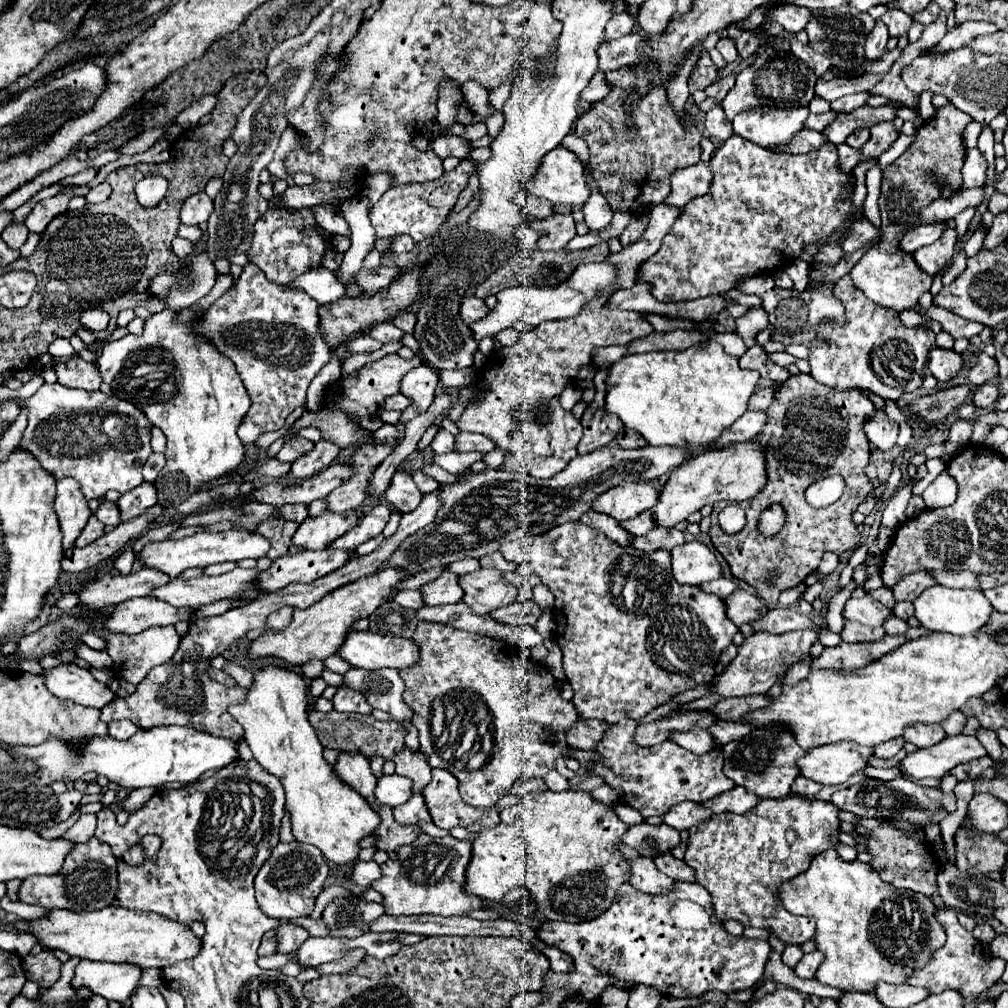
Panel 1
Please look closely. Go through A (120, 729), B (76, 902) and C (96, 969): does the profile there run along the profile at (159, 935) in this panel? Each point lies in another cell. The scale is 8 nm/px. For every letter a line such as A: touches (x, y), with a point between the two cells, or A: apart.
A: apart
B: touches (81, 911)
C: touches (112, 961)

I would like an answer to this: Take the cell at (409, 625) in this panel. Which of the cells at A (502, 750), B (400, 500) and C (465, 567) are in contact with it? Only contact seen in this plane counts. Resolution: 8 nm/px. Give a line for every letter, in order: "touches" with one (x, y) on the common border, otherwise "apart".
A: touches (415, 629)
B: apart
C: apart

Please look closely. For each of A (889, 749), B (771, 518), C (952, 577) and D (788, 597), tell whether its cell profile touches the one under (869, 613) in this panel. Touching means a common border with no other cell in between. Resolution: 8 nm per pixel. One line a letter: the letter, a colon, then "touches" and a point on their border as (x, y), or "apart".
A: apart
B: apart
C: apart
D: apart

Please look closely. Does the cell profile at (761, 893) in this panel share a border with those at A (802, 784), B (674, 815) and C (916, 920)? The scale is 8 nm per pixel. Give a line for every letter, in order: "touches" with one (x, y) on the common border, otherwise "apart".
A: touches (802, 796)
B: touches (706, 821)
C: touches (791, 879)

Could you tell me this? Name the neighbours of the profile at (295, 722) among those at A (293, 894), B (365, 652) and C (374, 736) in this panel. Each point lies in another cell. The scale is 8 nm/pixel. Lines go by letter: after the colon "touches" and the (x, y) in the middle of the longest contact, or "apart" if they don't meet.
A: touches (316, 847)
B: apart
C: touches (314, 729)

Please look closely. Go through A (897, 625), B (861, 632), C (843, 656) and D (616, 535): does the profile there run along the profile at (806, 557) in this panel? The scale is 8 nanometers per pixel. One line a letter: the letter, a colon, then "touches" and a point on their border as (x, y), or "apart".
A: apart
B: apart
C: apart
D: apart

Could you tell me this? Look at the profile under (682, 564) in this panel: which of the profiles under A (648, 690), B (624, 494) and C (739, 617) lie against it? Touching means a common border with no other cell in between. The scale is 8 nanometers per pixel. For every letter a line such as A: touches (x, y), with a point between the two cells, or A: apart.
A: touches (674, 576)
B: apart
C: apart

